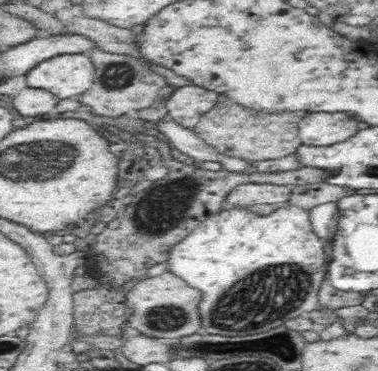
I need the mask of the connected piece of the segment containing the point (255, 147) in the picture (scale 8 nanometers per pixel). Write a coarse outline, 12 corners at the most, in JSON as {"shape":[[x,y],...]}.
{"shape":[[225,95],[194,131],[255,162],[295,154],[301,112],[255,112]]}

